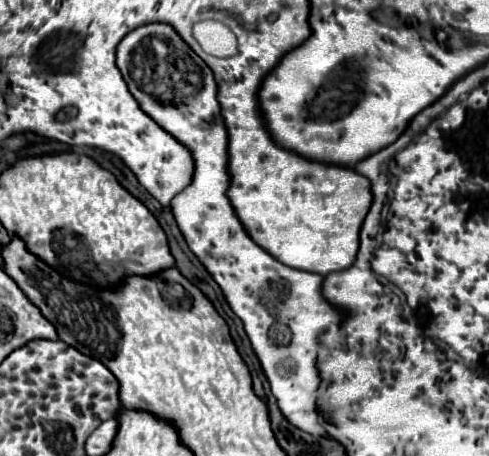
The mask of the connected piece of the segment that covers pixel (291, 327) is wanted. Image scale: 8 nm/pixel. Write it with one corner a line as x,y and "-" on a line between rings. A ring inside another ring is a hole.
143,24
137,30
131,30
117,46
117,68
123,74
123,80
129,86
129,92
139,102
141,110
147,112
163,130
173,134
179,142
183,142
195,160
195,174
193,182
179,192
171,200
171,210
177,220
177,226
181,234
185,236
185,242
189,250
199,258
199,262
207,268
207,272
213,276
213,280
221,286
225,300
229,302
231,310
241,318
243,328
251,340
251,346
261,362
263,374
271,386
271,394
277,398
277,408
285,416
285,420
317,438
327,438
329,424
321,418
321,412
317,410
317,388
319,388
319,370
317,370
317,356
319,356
319,342
323,340
323,334
337,324
343,322
341,310
337,310
333,304
329,304
321,292
323,276
295,270
279,260
275,260
269,252
265,252
261,246
257,246
247,230
243,228
241,220
237,218
231,200
227,196
227,190
231,186
231,176
227,170
227,128
221,116
221,106
217,102
217,84
213,80
211,68
181,40
181,36
169,26
169,24
-
269,280
283,280
289,284
287,300
281,304
279,312
271,316
263,304
261,304
261,292

